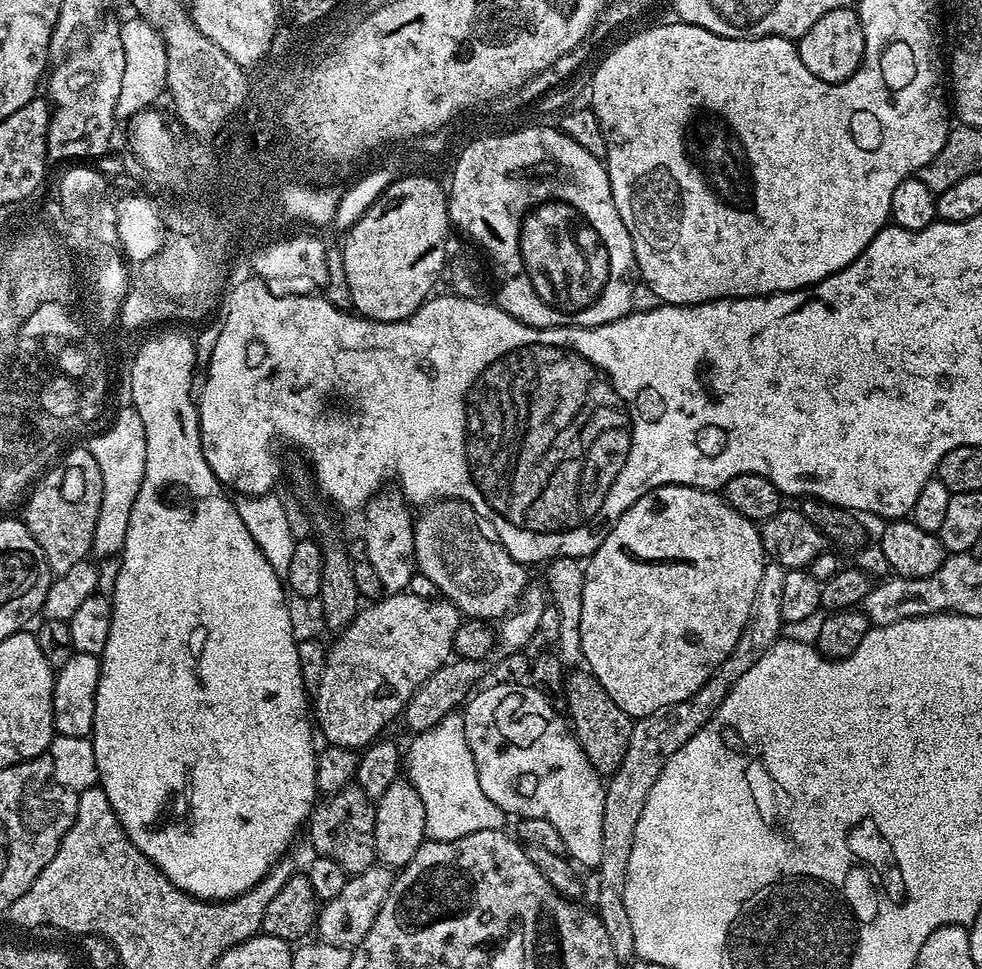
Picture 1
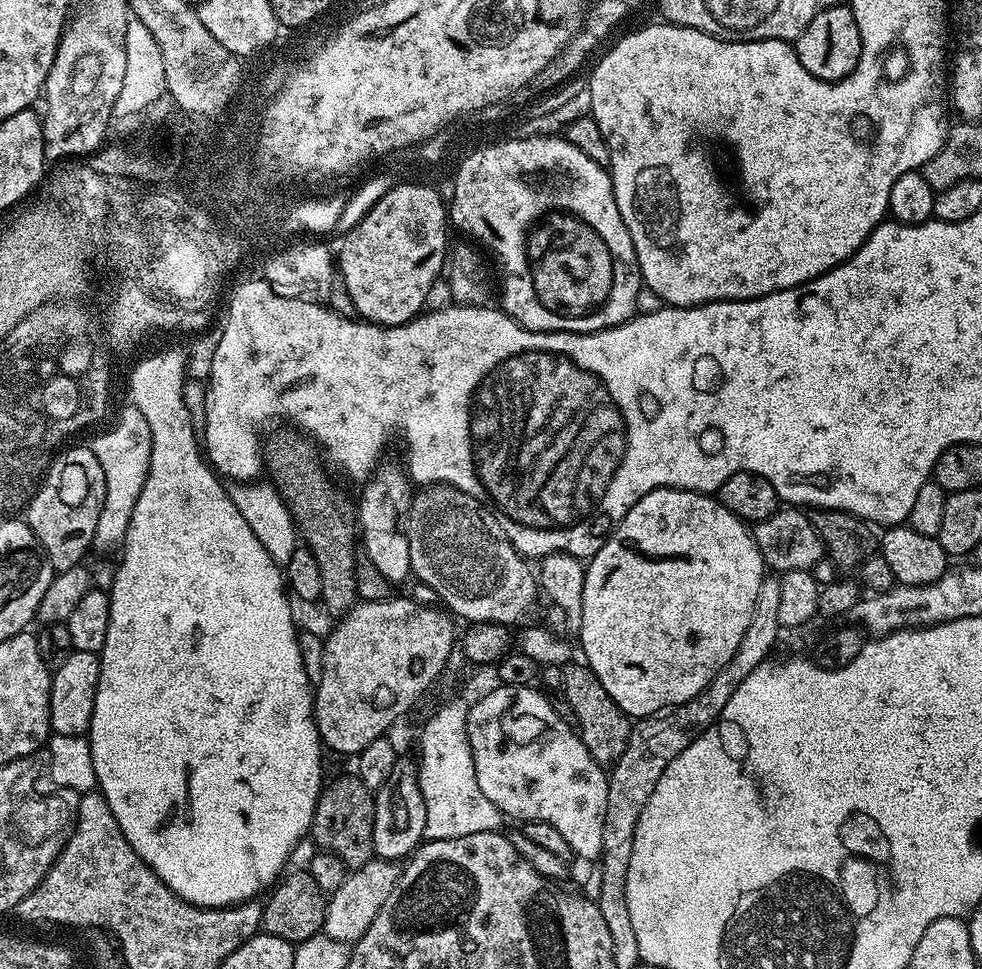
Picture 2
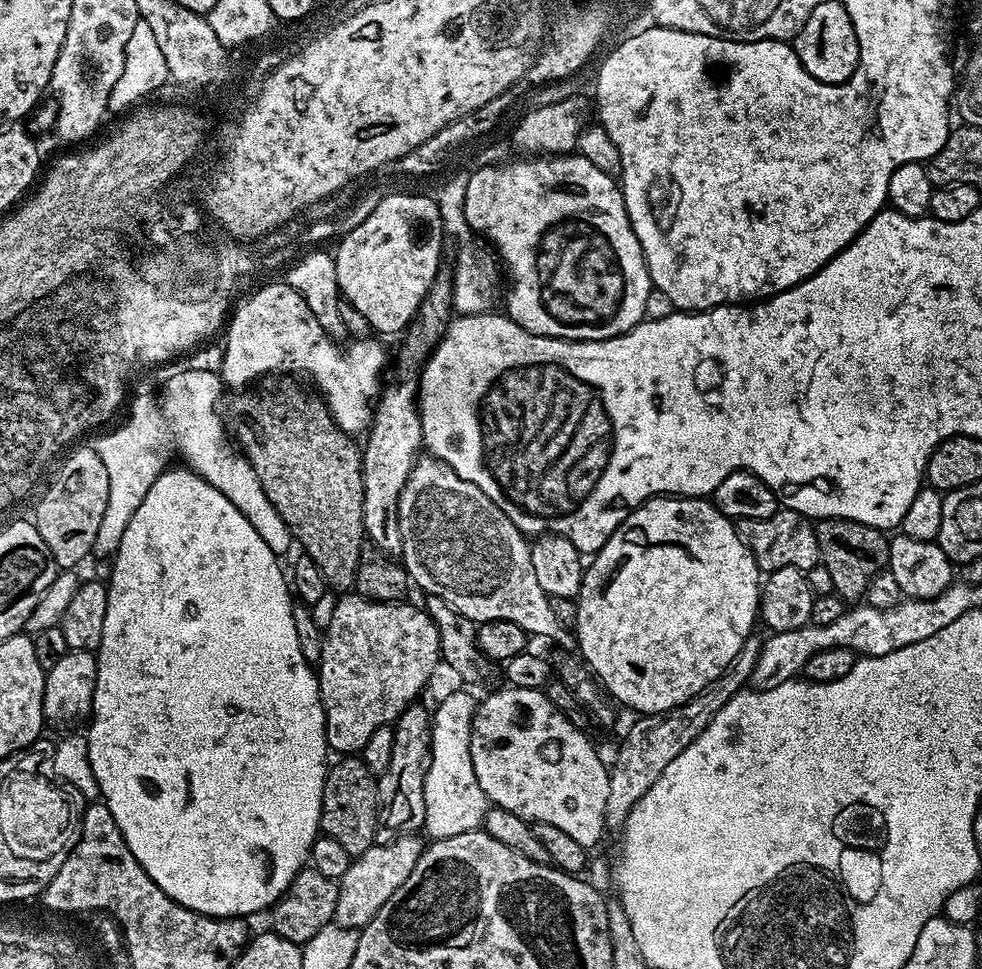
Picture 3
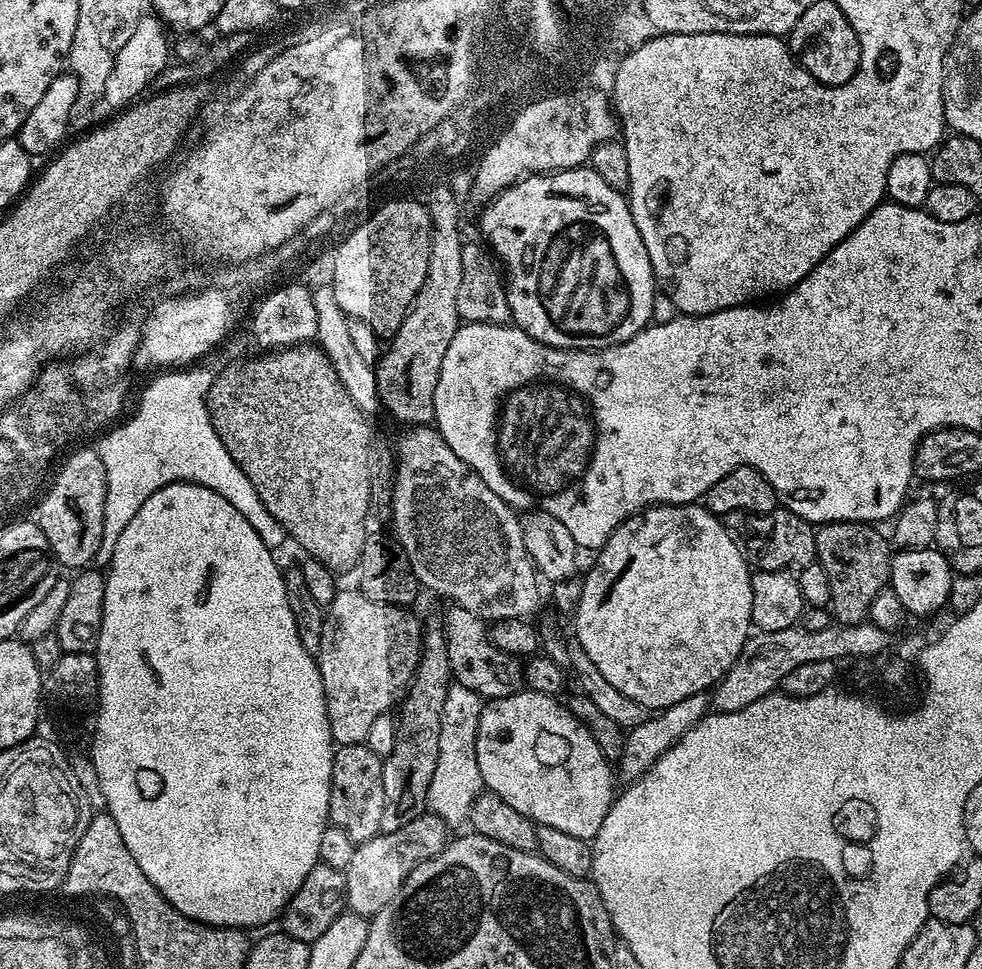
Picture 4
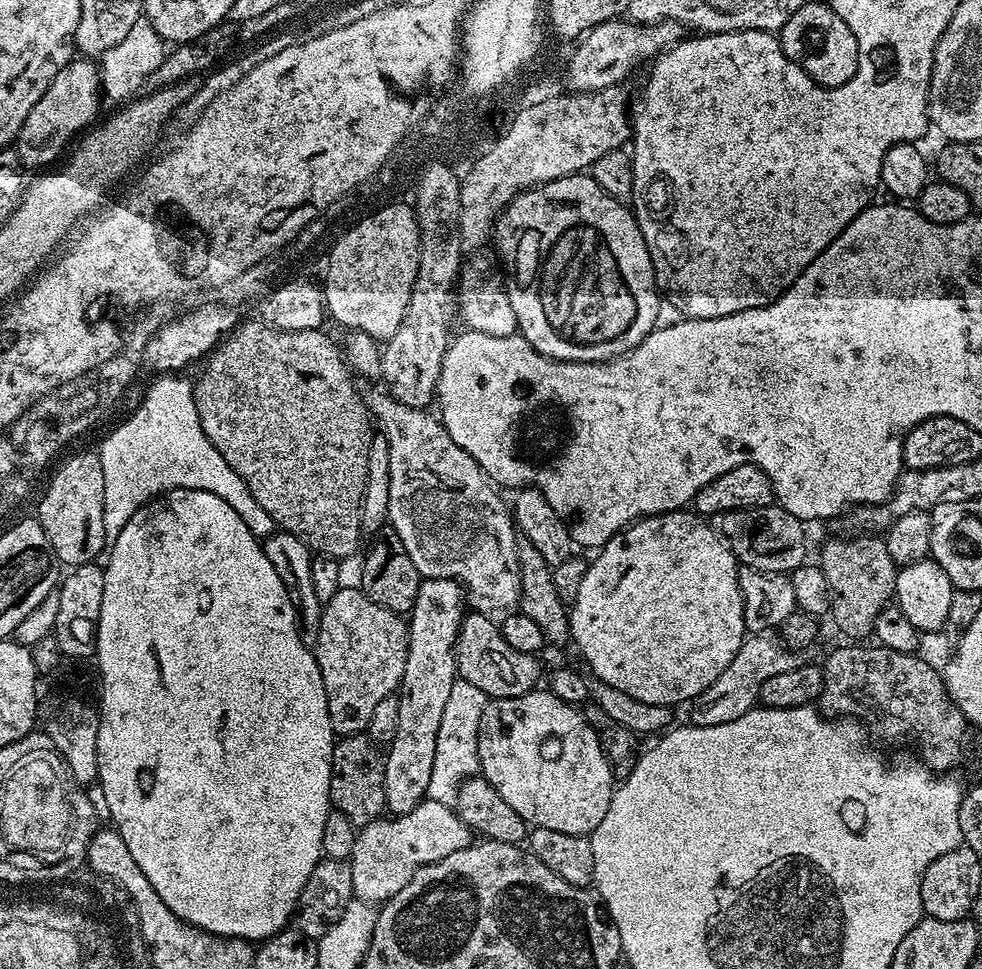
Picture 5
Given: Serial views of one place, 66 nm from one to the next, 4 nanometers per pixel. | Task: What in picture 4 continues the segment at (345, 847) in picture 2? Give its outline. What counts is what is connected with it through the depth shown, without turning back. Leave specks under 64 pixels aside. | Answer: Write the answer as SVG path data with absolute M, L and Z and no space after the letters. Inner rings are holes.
M364 743L339 745L333 751L328 817L331 825L342 828L355 844L368 841L381 832L382 813L385 810L383 773L383 759Z

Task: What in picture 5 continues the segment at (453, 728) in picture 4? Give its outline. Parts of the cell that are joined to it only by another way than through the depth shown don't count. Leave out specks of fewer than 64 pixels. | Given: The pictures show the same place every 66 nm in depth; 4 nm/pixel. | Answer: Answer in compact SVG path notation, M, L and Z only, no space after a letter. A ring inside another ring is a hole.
M457 678L442 709L442 726L438 726L438 747L434 750L434 770L430 770L427 799L455 805L460 783L480 772L478 758L478 726L489 697L471 682Z

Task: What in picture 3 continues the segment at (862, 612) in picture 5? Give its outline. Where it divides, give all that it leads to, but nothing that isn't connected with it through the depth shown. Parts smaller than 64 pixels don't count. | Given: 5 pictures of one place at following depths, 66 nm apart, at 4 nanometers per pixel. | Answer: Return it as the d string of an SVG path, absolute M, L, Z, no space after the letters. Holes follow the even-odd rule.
M820 518L815 521L814 527L820 547L820 564L830 572L833 593L846 602L859 601L856 599L867 593L870 578L887 565L889 537L881 529L853 520Z

